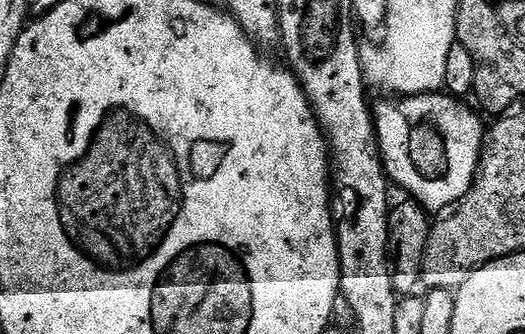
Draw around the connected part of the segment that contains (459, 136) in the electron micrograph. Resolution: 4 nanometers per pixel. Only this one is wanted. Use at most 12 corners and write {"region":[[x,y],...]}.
{"region":[[447,94],[374,108],[384,170],[429,213],[477,183],[486,124]]}

